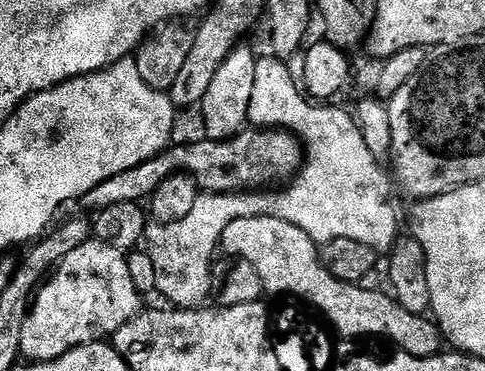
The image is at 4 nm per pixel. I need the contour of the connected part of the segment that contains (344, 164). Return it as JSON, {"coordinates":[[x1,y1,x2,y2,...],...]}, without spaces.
{"coordinates":[[267,53,266,56,263,54,261,56,261,58,259,58,258,64,256,65,256,82,254,83,254,86,252,88,252,101,248,105,248,120,252,121,253,126,255,128,258,128,258,129,281,129,284,131,289,131,291,135,297,137,300,140,300,142,304,148,304,162,303,162,298,174,295,175,293,179,289,180,287,187,290,187,290,188,288,188,287,191,278,191,278,190,282,190,282,189,254,189,254,190,251,190,249,193,231,193,229,195,216,195,213,193,202,193,202,194,199,194,198,200,196,201,196,206,194,206,192,208,192,213,188,213,188,217,184,217,178,223,159,223,157,221,154,221,154,222,151,222,149,224,149,226,147,226,147,228,146,228,146,238,145,238,144,247,145,247,145,250,149,251,150,256,152,257,152,265,156,269,156,285,158,286,157,294,159,296,163,295,163,297,166,298,168,302,170,302,167,304,173,305,175,308,178,308,178,309,194,309,194,308,197,308,199,305,205,304,207,302,208,296,210,294,210,269,211,269,211,266,215,262,215,259,216,259,216,254,214,255,214,250,216,252,219,250,220,240,221,240,222,234,224,233,224,229,228,229,228,225,232,225,232,221,240,221,240,217,260,217,261,215,267,215,268,217,276,217,277,219,283,219,284,221,288,221,288,225,296,225,296,229,304,229,304,233,308,233,311,237,314,238,314,242,319,244,319,245,327,243,328,241,336,241,337,239,347,239,348,241,360,241,364,245,368,245,369,247,371,247,373,251,376,251,379,253,389,252,390,248,393,247,394,244,397,243,399,238,400,238,400,232,398,232,398,215,396,212,394,212,393,205,390,204,390,187,391,187,391,191,392,191,391,180,388,178,387,172,386,172,386,175,384,172,382,172,383,164,381,162,379,162,379,160,374,159,372,157,372,153,368,149,368,145,366,144,366,142,364,142,364,137,362,136,362,131,358,128,357,118,355,118,355,116,353,114,351,114,351,112,349,115,349,113,346,112,345,109,342,107,330,107,330,106,334,106,334,105,319,105,317,102,311,101,309,98,307,98,307,96,304,94,303,88,300,86,299,80,296,78,296,75,295,75,296,80,294,80,294,75,292,72,290,72,290,67,286,63,289,63,289,62,287,62,287,60,285,58,279,57,273,53]]}

